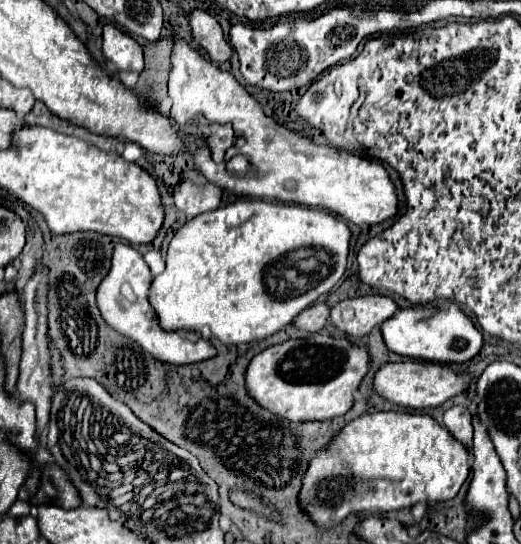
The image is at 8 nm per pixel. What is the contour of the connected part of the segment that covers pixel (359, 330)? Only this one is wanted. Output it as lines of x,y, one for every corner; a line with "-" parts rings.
366,295
340,301
330,311
330,321
346,335
360,339
366,337
376,325
384,323
396,313
398,305
384,295

